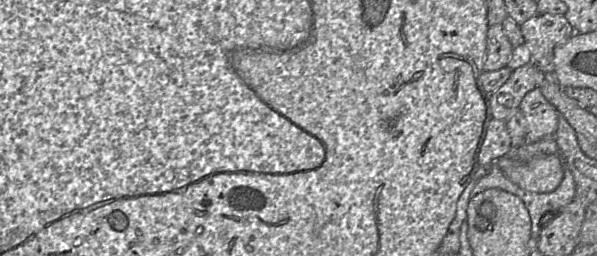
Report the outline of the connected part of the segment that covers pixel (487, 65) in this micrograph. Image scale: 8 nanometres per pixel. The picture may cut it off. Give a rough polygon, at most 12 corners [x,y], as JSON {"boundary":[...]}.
{"boundary":[[501,24],[486,34],[483,71],[506,67],[513,48]]}

